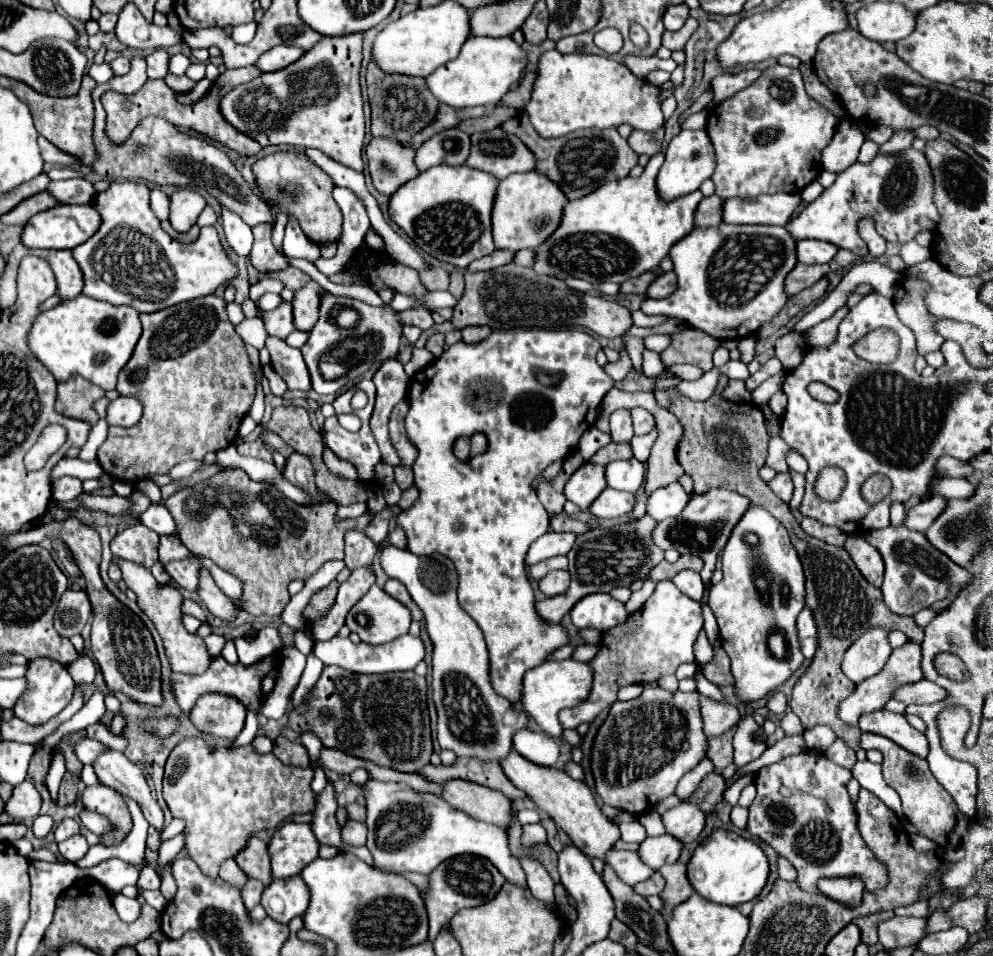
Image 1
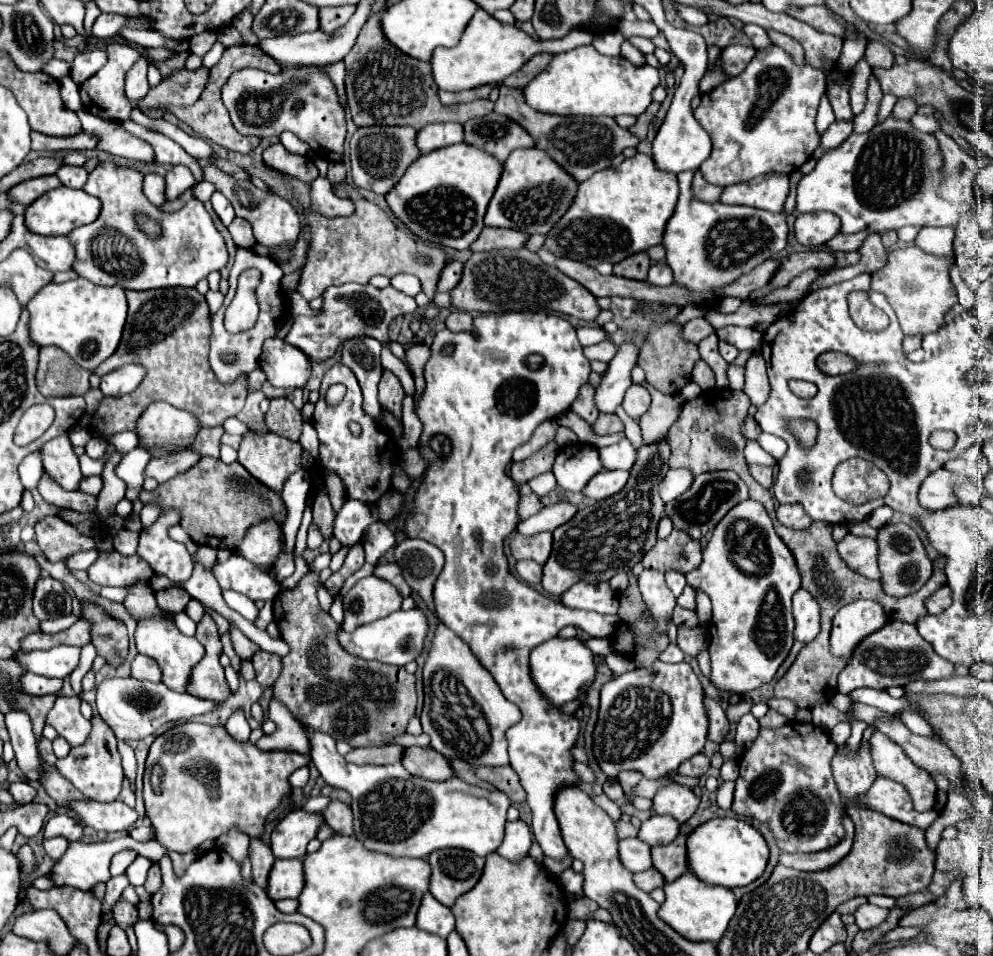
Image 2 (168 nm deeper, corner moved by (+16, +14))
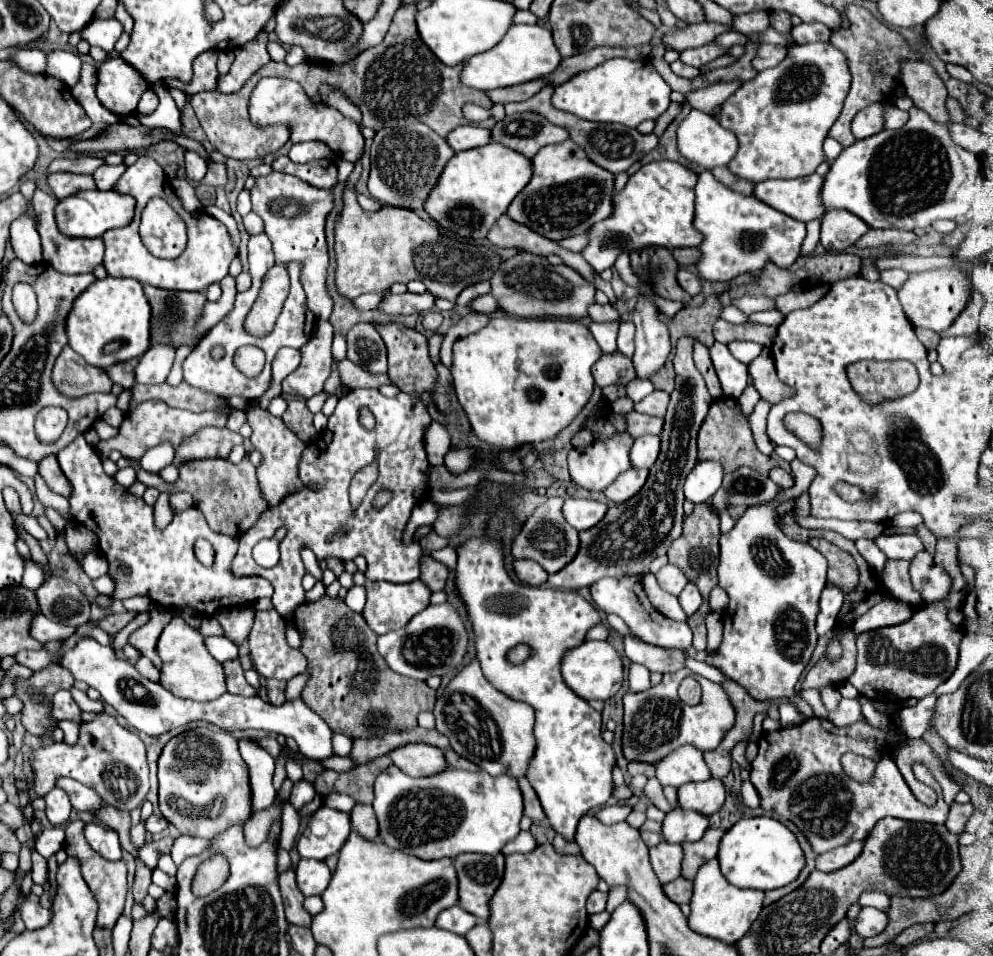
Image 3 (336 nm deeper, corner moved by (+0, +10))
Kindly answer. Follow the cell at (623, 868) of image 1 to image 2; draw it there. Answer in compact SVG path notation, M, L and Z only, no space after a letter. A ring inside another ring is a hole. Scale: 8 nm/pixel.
M636 837L620 839L618 841L618 855L620 855L620 863L624 865L624 869L628 869L632 873L638 873L642 869L650 869L652 867L650 847L644 845Z

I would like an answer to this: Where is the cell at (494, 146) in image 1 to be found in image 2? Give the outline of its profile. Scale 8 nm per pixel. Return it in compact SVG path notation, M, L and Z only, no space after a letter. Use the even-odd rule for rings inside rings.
M498 113L468 119L464 123L464 143L494 155L500 163L504 163L514 149L534 147L532 137L528 137L520 125L514 125L514 121Z

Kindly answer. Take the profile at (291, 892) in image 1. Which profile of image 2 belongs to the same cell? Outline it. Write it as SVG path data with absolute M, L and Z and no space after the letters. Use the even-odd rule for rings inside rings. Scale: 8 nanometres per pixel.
M276 859L270 875L266 893L272 901L296 899L304 887L304 873L300 859Z

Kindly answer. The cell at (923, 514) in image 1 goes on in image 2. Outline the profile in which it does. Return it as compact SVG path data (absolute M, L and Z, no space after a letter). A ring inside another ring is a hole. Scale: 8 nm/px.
M938 469L932 475L926 477L926 481L920 485L918 491L918 503L924 509L930 511L938 511L938 509L946 509L950 505L956 503L954 495L952 495L952 487L956 485L956 481L960 481L962 477L958 477L956 473L950 473L946 469Z

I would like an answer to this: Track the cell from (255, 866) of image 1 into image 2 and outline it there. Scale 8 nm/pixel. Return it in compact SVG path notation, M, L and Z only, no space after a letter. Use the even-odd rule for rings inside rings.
M250 837L250 861L252 861L252 873L254 873L254 883L260 885L262 889L266 887L266 877L274 865L274 857L272 857L272 851L270 847L256 839L256 837Z

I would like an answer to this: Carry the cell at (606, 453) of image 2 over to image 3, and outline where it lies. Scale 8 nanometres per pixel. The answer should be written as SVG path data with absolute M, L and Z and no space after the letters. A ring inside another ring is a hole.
M644 435L634 441L632 451L630 451L630 459L632 459L634 467L648 467L650 469L656 461L658 453L660 453L660 437Z

